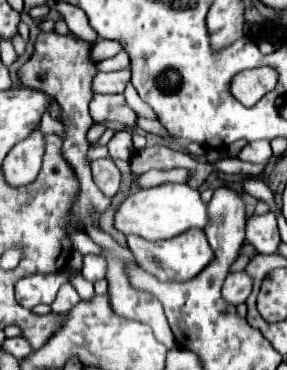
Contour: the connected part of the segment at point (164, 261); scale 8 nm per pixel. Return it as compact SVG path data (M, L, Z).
M191 229L183 235L177 235L167 241L147 241L139 235L127 235L127 245L133 253L145 253L145 271L155 275L157 279L169 279L169 281L185 281L199 275L209 261L213 259L213 251L209 247L209 241L203 231Z

